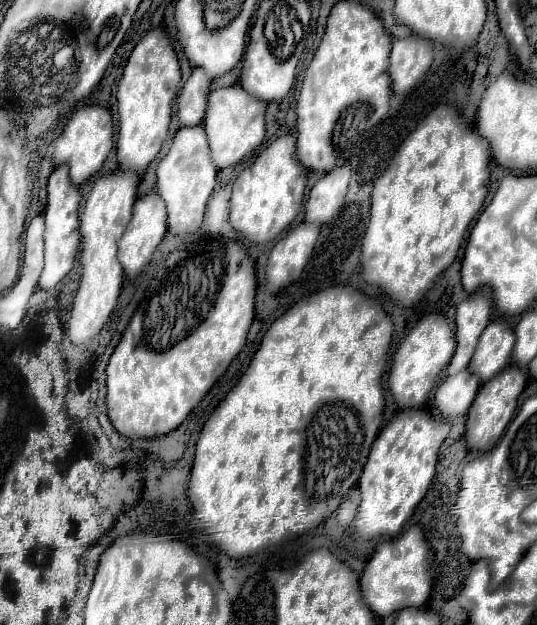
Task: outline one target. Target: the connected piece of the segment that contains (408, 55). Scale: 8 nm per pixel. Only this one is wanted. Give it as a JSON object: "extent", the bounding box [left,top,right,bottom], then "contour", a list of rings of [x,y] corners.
{"extent":[389,34,433,94],"contour":[[[413,34],[409,38],[395,40],[389,68],[393,92],[403,94],[411,90],[425,76],[431,62],[433,62],[433,42],[429,38],[419,38],[417,34]]]}

